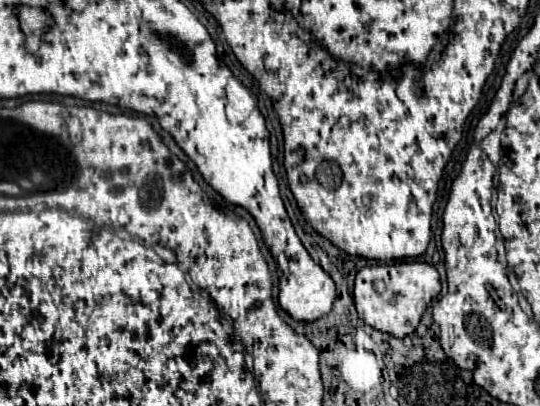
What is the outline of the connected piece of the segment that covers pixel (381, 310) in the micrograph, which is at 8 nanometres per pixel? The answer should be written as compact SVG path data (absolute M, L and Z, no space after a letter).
M395 262L365 266L355 276L355 306L359 318L381 332L393 334L397 338L415 332L423 310L441 292L439 272L427 262Z

